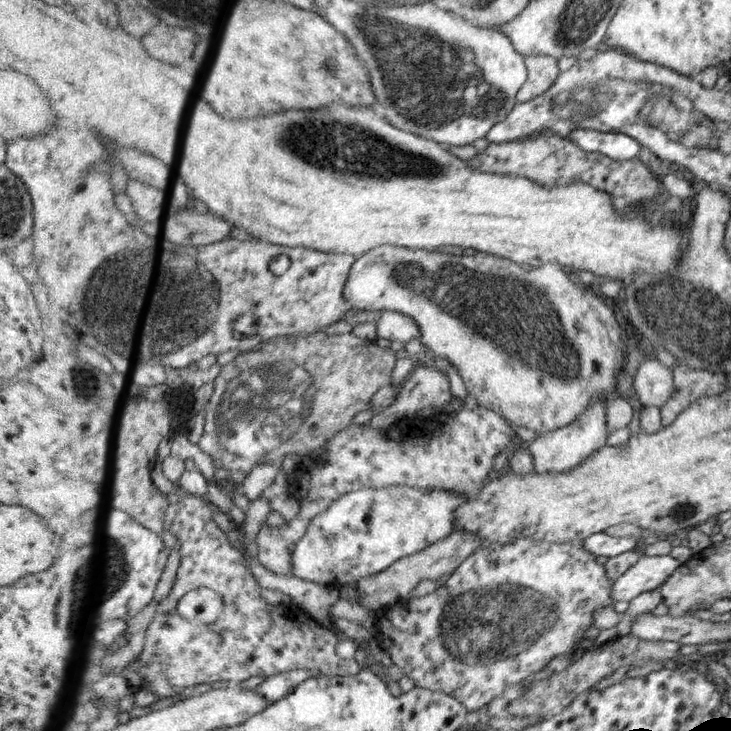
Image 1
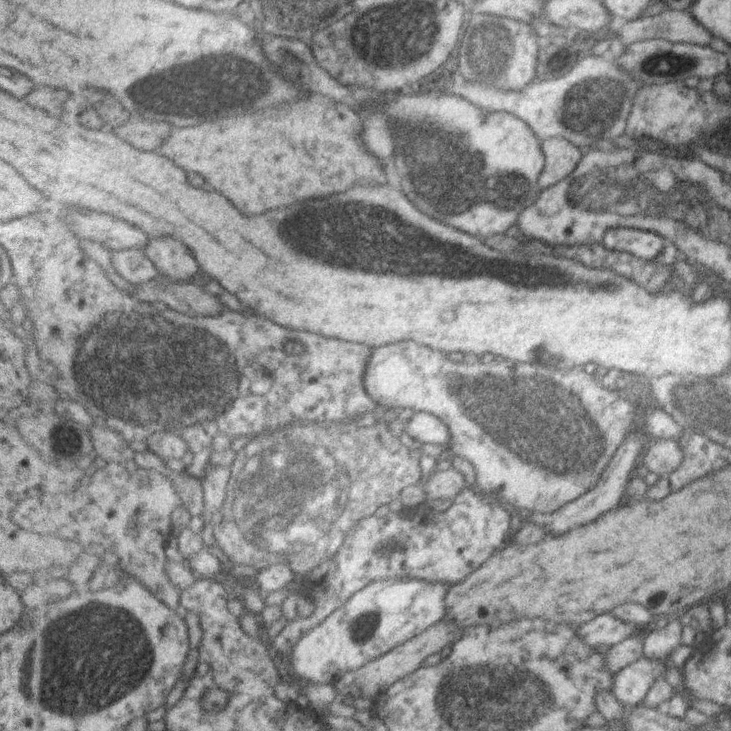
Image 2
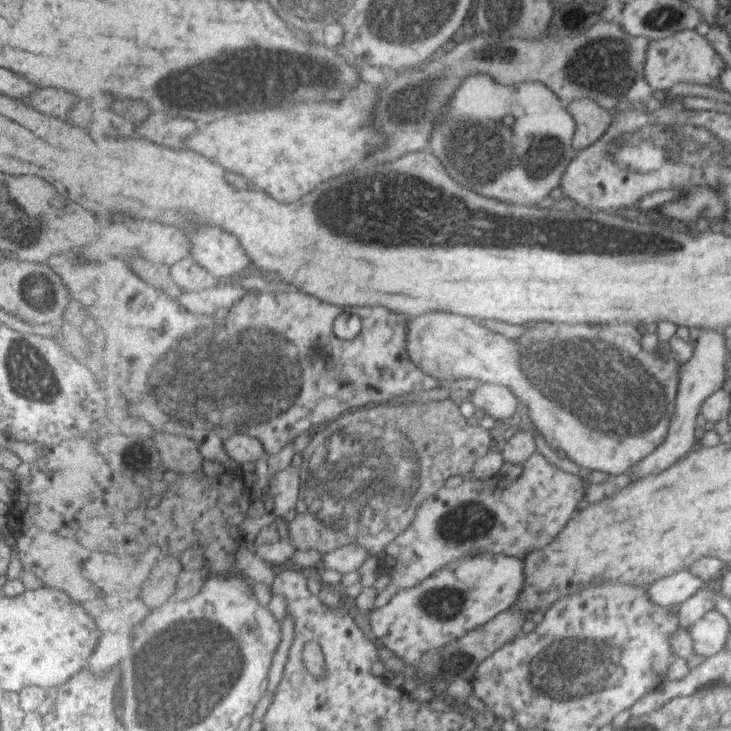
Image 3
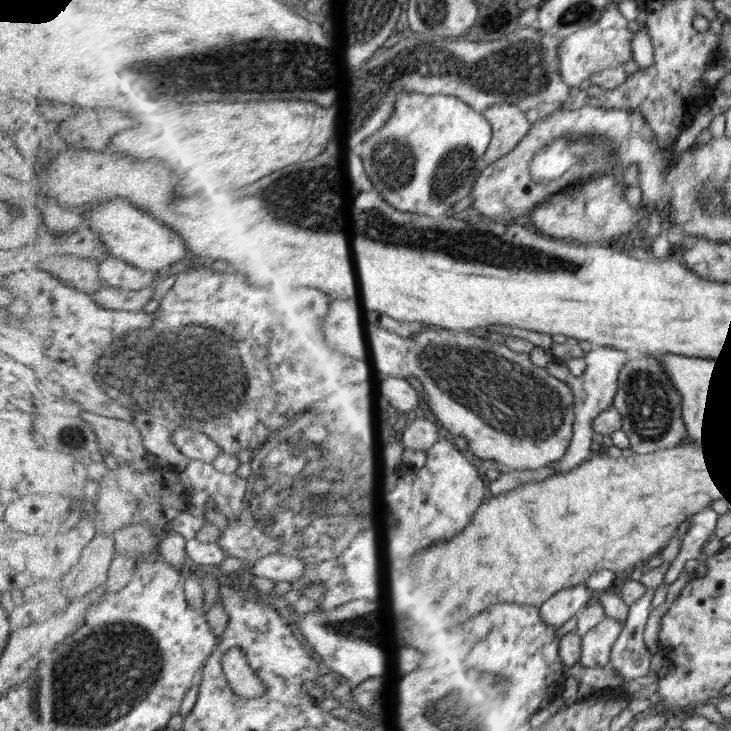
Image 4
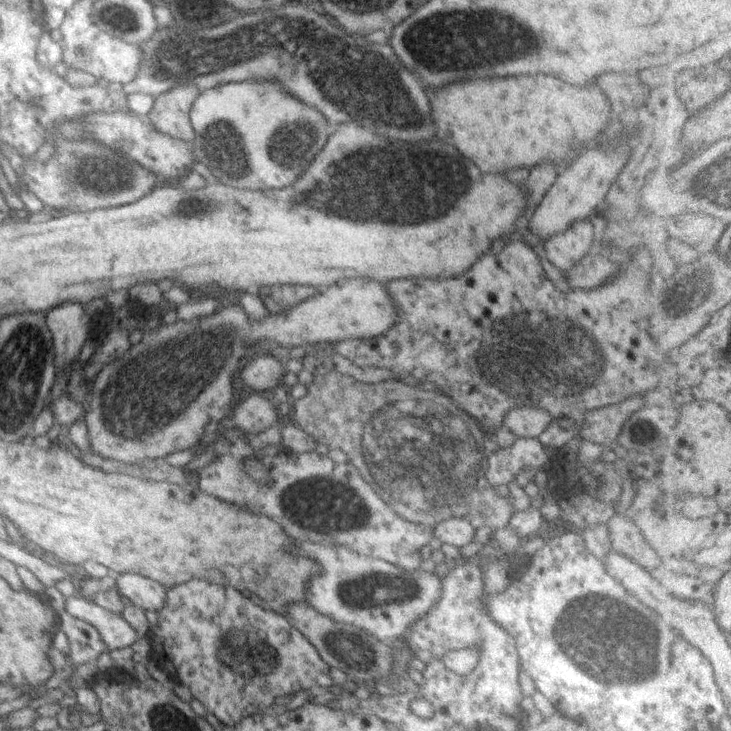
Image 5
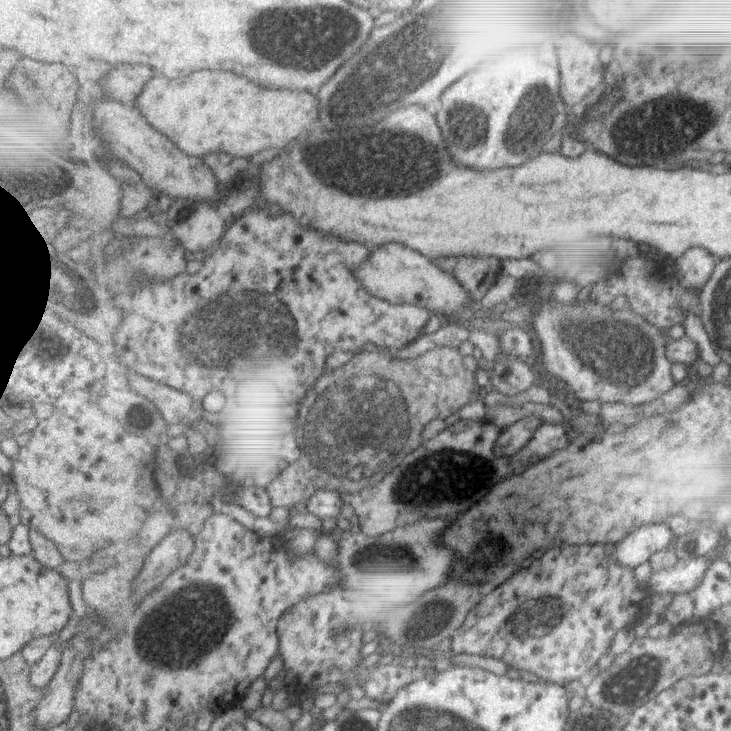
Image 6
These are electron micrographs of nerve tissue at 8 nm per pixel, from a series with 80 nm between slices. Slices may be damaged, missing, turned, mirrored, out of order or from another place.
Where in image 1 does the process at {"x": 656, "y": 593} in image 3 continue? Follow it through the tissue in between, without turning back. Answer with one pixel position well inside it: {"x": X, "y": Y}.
{"x": 604, "y": 545}

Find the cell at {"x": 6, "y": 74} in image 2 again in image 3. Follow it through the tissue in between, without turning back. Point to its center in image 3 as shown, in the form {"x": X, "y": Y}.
{"x": 2, "y": 82}

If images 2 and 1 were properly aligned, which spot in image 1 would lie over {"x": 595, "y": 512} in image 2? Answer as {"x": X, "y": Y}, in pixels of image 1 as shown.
{"x": 586, "y": 438}

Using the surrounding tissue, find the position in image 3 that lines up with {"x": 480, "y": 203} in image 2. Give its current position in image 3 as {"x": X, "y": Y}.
{"x": 512, "y": 167}

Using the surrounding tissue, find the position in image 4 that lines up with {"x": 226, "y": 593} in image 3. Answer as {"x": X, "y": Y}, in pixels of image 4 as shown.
{"x": 155, "y": 593}

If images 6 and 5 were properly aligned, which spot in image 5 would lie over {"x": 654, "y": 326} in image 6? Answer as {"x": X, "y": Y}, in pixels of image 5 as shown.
{"x": 106, "y": 377}

